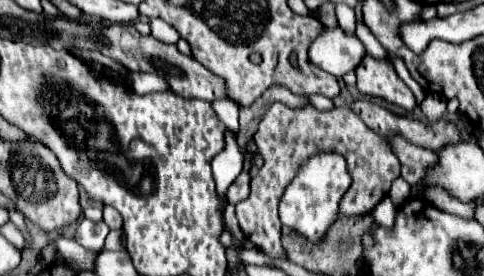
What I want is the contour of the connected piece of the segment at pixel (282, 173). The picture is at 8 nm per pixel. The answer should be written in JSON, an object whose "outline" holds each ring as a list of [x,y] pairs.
{"outline":[[[272,104],[266,116],[260,120],[254,134],[254,144],[264,158],[258,176],[252,180],[250,196],[236,204],[236,218],[244,236],[266,256],[274,260],[286,260],[284,246],[280,240],[280,218],[278,204],[286,186],[298,174],[298,168],[318,152],[336,152],[346,158],[352,184],[342,196],[338,218],[344,216],[364,216],[388,194],[394,178],[400,176],[400,162],[388,148],[388,144],[374,134],[350,108],[334,108],[320,112],[314,106],[288,108],[286,104]]]}

